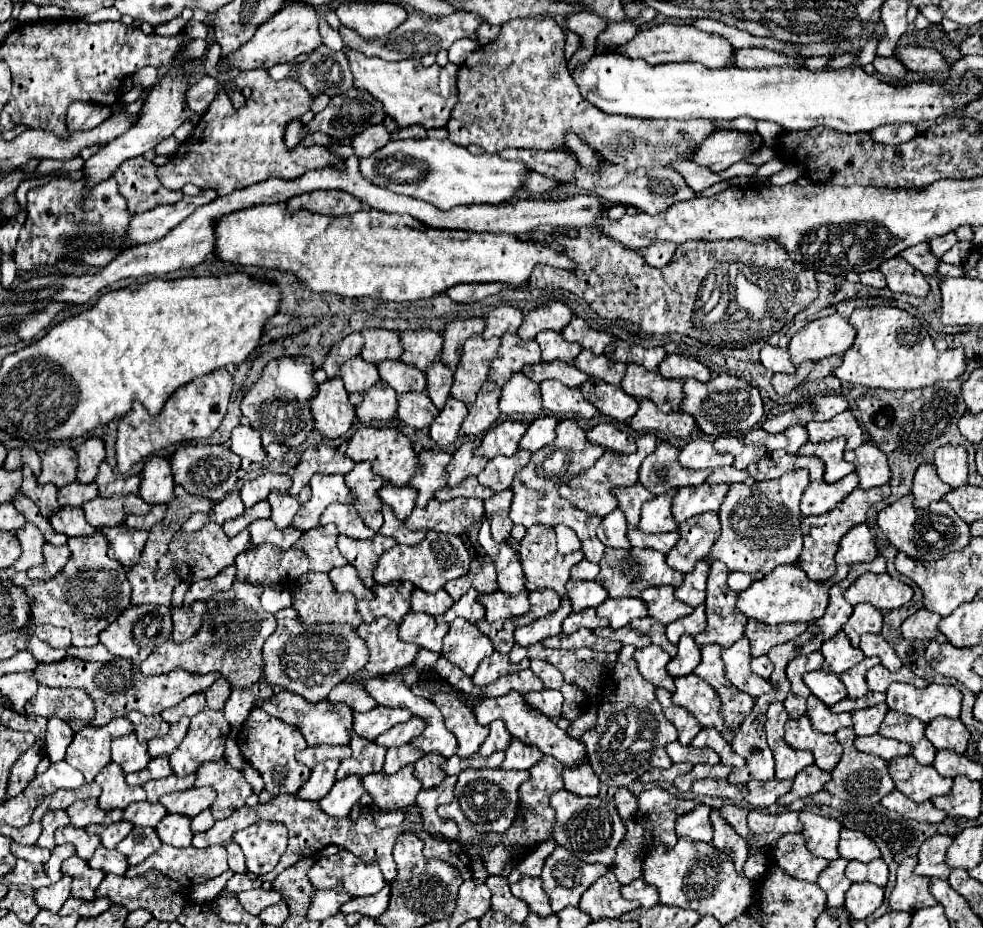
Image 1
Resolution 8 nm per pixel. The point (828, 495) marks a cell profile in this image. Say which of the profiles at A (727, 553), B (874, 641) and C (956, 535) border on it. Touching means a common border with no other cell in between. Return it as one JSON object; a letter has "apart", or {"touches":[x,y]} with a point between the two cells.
{"A":{"touches":[801,498]},"B":"apart","C":"apart"}

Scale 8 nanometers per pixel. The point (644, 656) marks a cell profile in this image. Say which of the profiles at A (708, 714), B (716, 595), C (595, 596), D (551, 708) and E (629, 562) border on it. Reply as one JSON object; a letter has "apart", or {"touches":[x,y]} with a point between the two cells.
{"A":{"touches":[674,685]},"B":"apart","C":"apart","D":"apart","E":"apart"}

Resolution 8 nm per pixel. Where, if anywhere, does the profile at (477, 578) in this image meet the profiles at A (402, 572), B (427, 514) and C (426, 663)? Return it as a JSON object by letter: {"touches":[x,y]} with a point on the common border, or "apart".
{"A":{"touches":[468,565]},"B":{"touches":[471,524]},"C":"apart"}

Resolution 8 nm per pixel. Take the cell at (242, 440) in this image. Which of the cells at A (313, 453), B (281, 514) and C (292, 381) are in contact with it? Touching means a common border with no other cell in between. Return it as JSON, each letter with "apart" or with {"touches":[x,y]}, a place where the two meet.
{"A":"apart","B":"apart","C":{"touches":[257,435]}}

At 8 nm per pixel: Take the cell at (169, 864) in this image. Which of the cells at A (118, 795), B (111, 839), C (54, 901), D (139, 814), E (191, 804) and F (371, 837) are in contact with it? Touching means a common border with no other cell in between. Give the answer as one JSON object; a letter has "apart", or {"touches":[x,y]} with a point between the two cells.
{"A":"apart","B":"apart","C":"apart","D":"apart","E":"apart","F":{"touches":[205,847]}}

